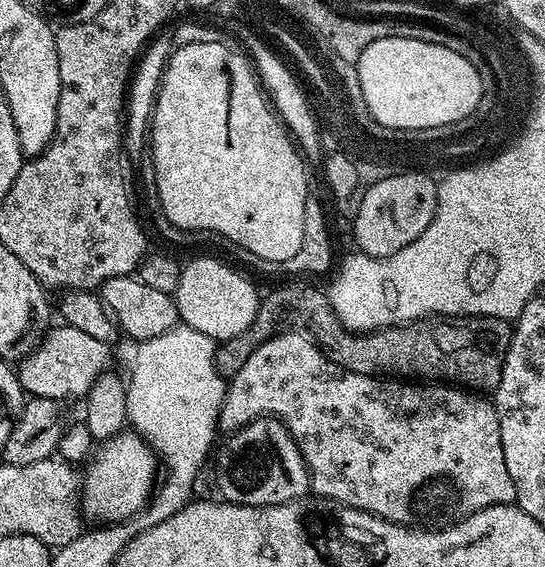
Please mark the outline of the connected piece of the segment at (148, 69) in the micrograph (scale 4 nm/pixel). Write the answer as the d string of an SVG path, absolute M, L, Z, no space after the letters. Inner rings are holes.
M186 22L180 25L178 33L175 35L172 34L168 38L164 38L163 36L162 34L157 35L145 48L137 61L135 70L129 81L129 93L126 97L125 155L129 159L134 160L134 158L140 157L144 152L144 156L138 160L138 170L140 172L140 180L138 176L138 182L139 185L140 182L142 184L144 204L159 236L176 246L200 246L206 240L209 240L209 233L204 231L186 231L184 228L178 228L170 222L168 217L166 217L165 211L162 210L161 199L158 198L157 178L154 174L153 158L150 154L145 154L148 142L148 127L151 121L152 110L155 107L156 94L160 88L160 80L164 75L164 68L177 47L193 45L199 42L213 42L219 45L226 44L228 48L236 48L238 42L222 28L210 28L194 22Z

